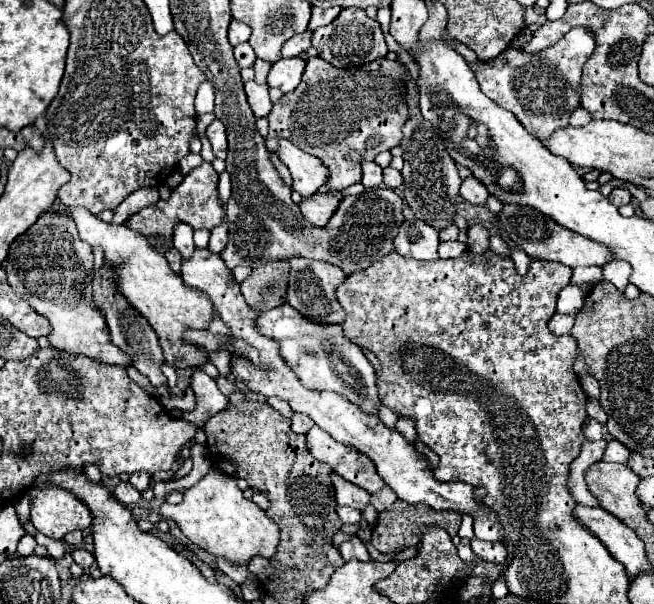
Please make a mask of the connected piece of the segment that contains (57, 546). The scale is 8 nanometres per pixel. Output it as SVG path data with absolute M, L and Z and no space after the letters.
M37 532L37 534L35 534L35 540L37 540L37 544L47 546L47 550L49 550L49 556L51 556L51 558L63 558L63 554L65 554L63 540L53 540L53 538L47 538L47 536L43 536L41 532Z

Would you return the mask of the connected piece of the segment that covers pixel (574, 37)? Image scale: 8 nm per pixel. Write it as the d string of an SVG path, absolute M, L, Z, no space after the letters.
M573 28L557 44L541 50L539 54L527 54L521 48L509 46L495 60L475 62L471 68L481 86L481 92L501 108L513 112L515 118L525 126L525 130L529 130L529 134L543 140L549 138L555 130L569 126L569 116L573 114L573 110L579 108L581 102L581 68L587 62L587 58L593 54L593 50L595 50L593 34L587 28Z

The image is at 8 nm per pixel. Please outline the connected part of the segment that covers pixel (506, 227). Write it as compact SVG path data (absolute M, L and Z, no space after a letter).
M503 204L503 210L497 214L497 220L493 224L497 224L497 228L505 238L521 246L531 258L537 260L553 260L569 268L577 268L577 266L605 266L605 262L611 258L609 248L605 248L603 244L597 244L577 232L559 226L557 222L537 212L535 208L527 208L519 204Z

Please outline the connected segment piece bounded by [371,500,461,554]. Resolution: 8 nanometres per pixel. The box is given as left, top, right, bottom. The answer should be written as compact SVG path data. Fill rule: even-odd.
M403 500L393 502L387 510L383 510L377 518L377 524L373 528L373 540L371 544L385 554L391 554L391 540L405 540L405 546L413 546L419 540L419 534L425 532L425 528L445 528L449 536L455 536L461 526L461 514L457 512L435 512L433 508L427 508L425 504L407 504Z

